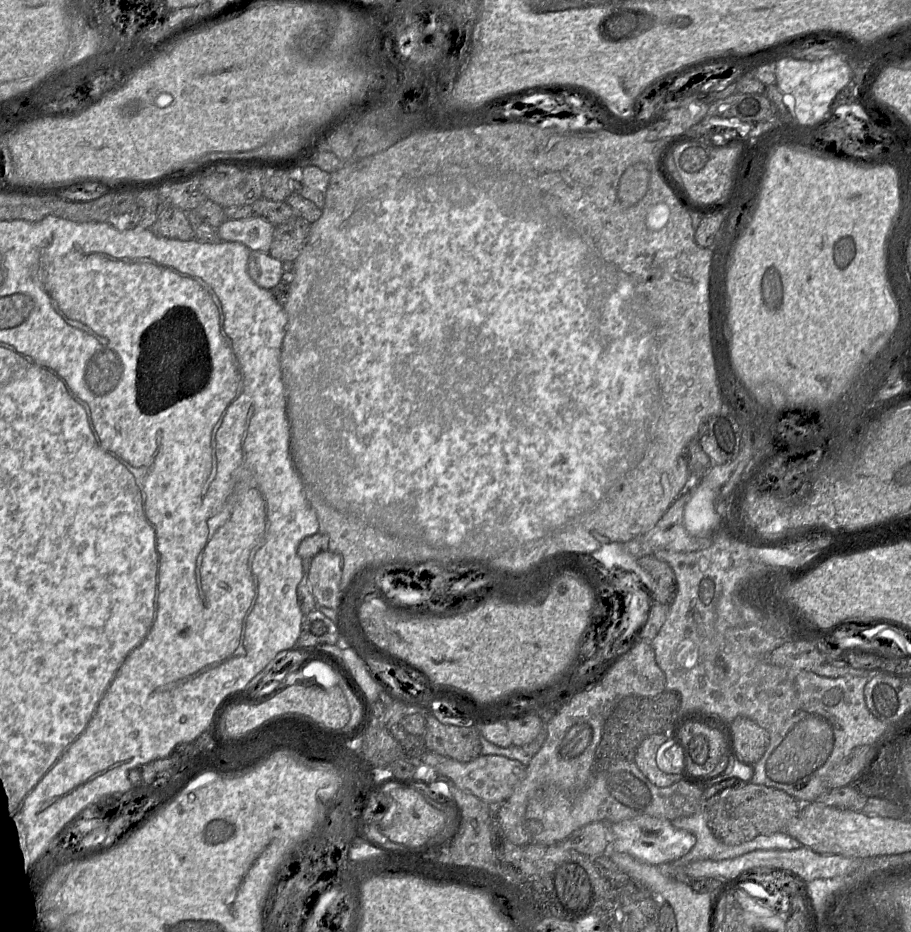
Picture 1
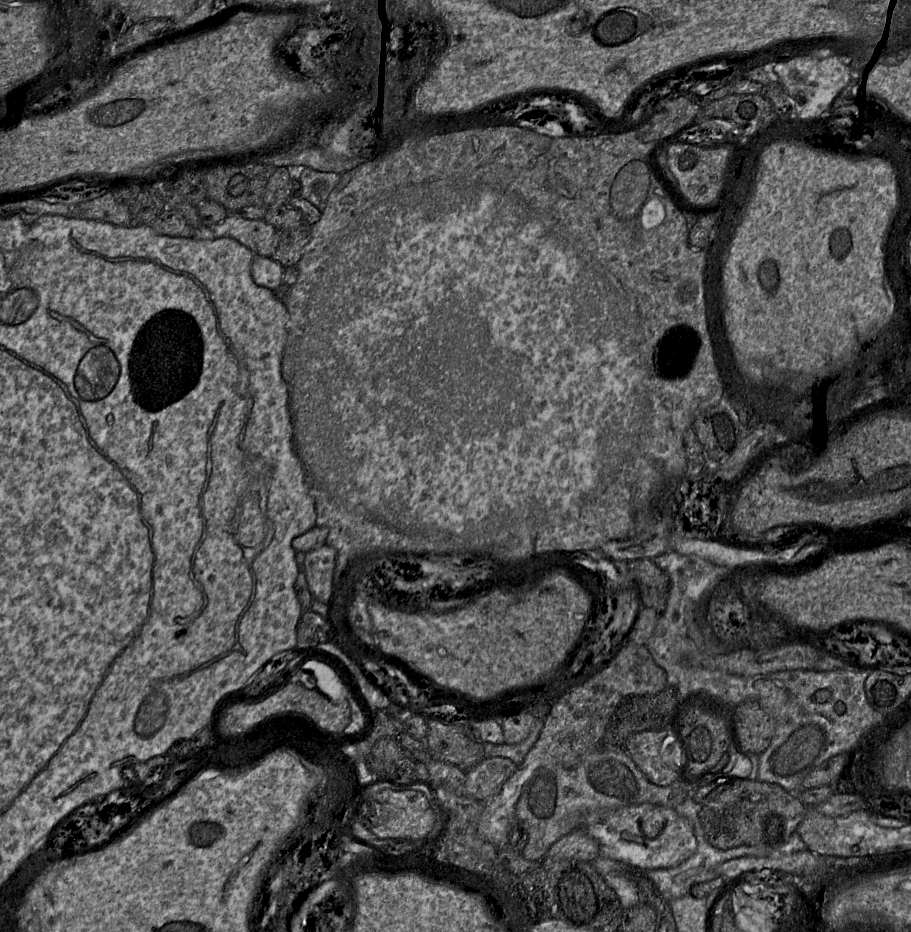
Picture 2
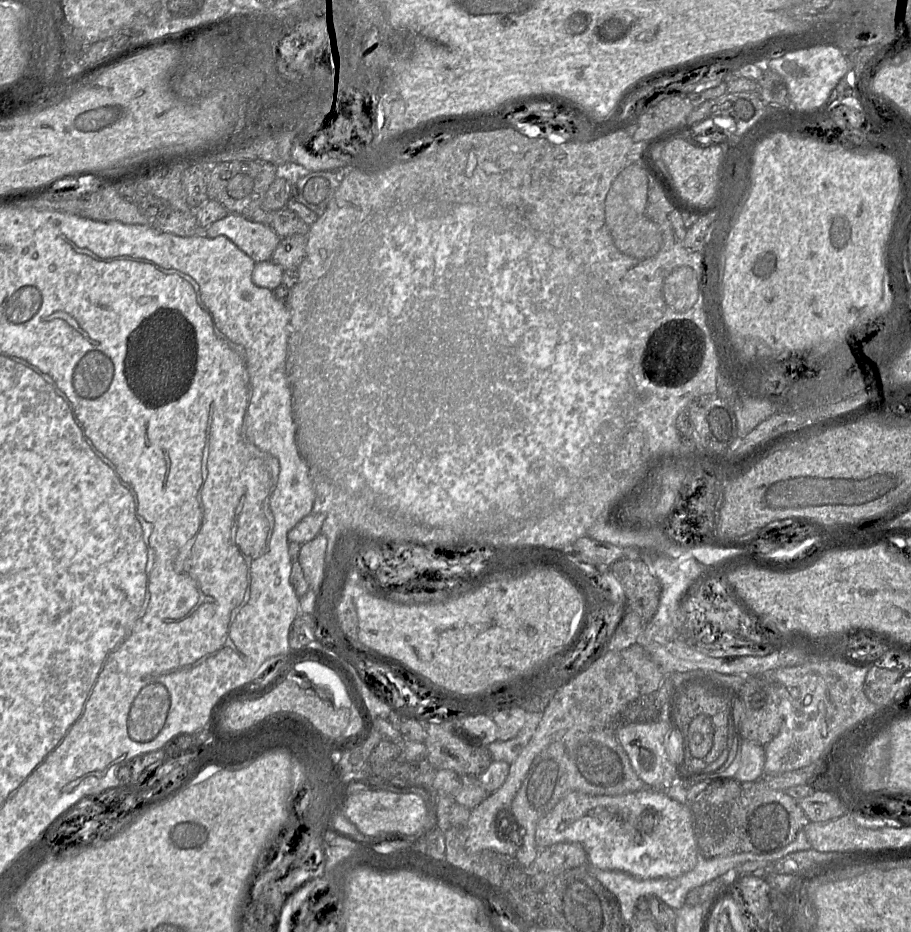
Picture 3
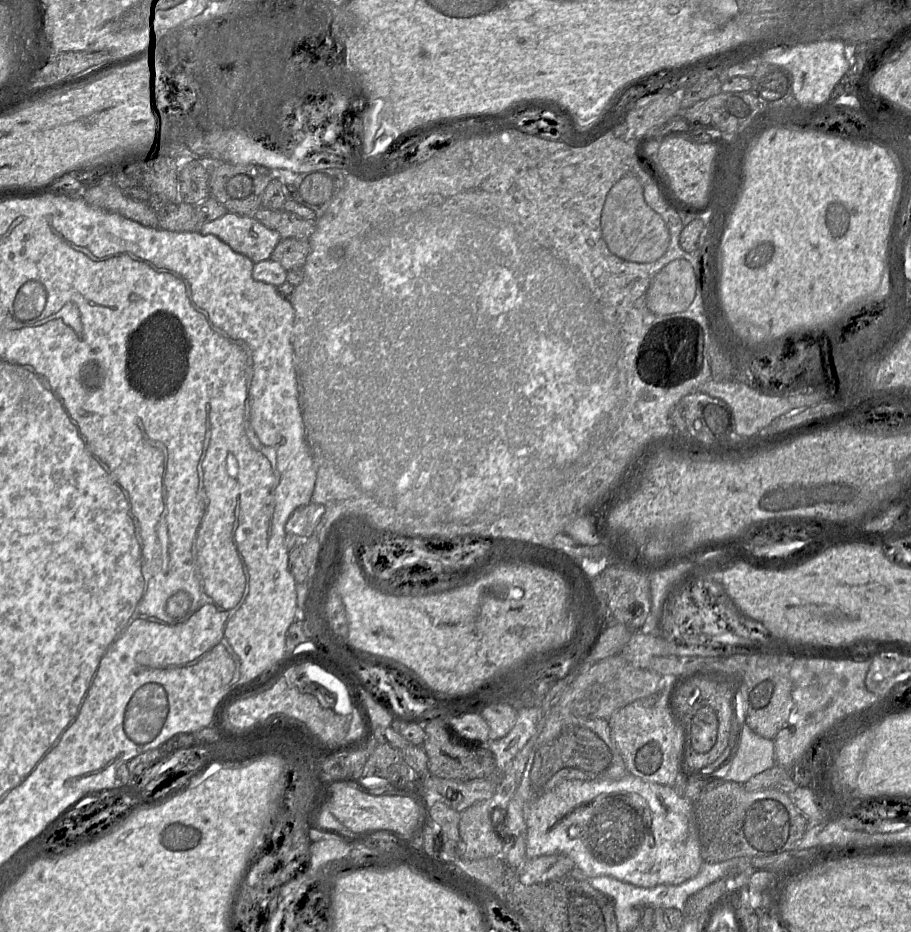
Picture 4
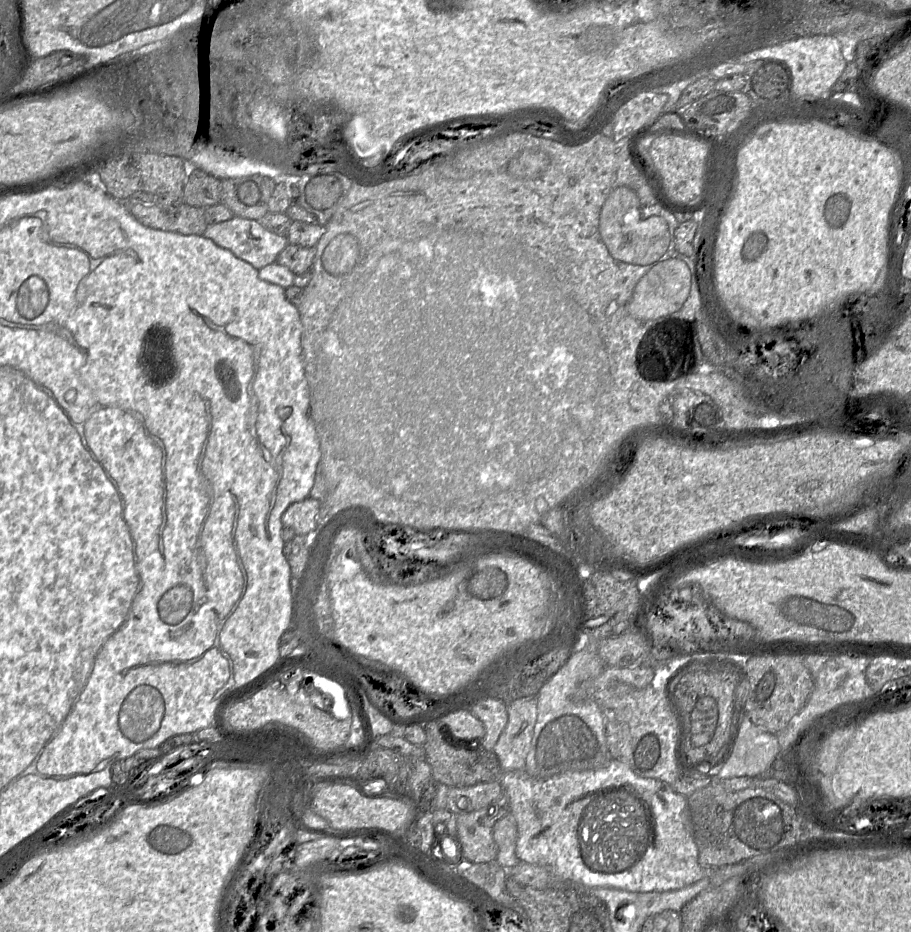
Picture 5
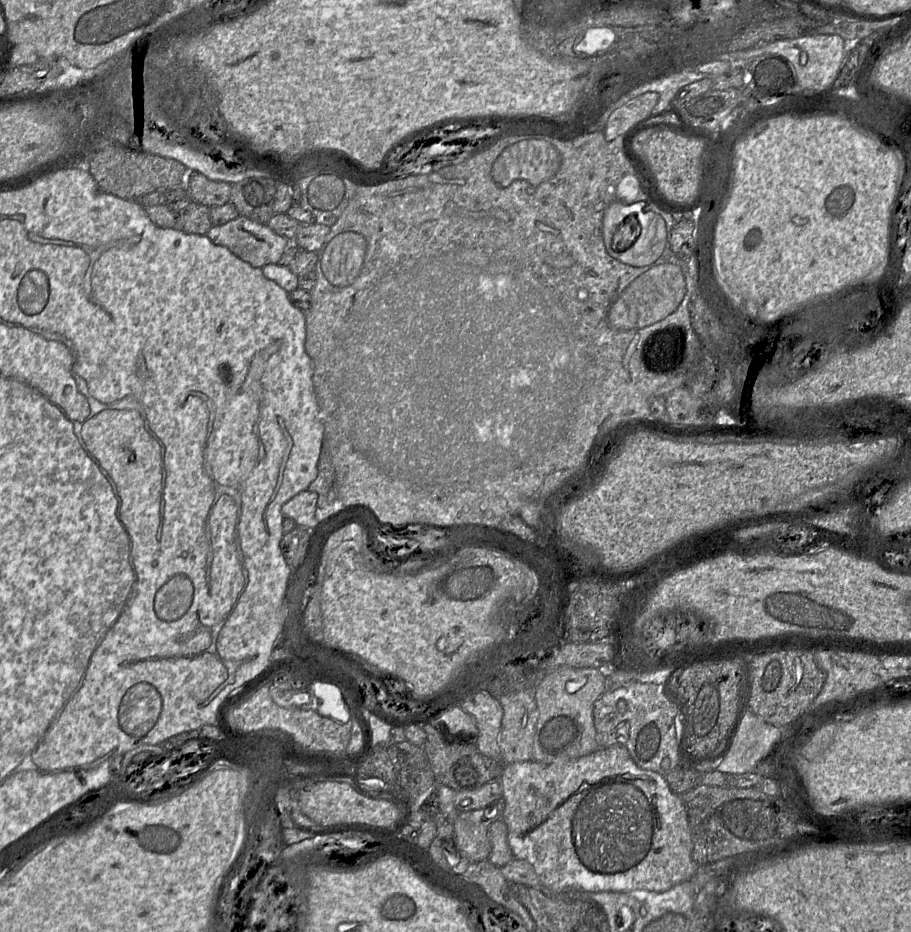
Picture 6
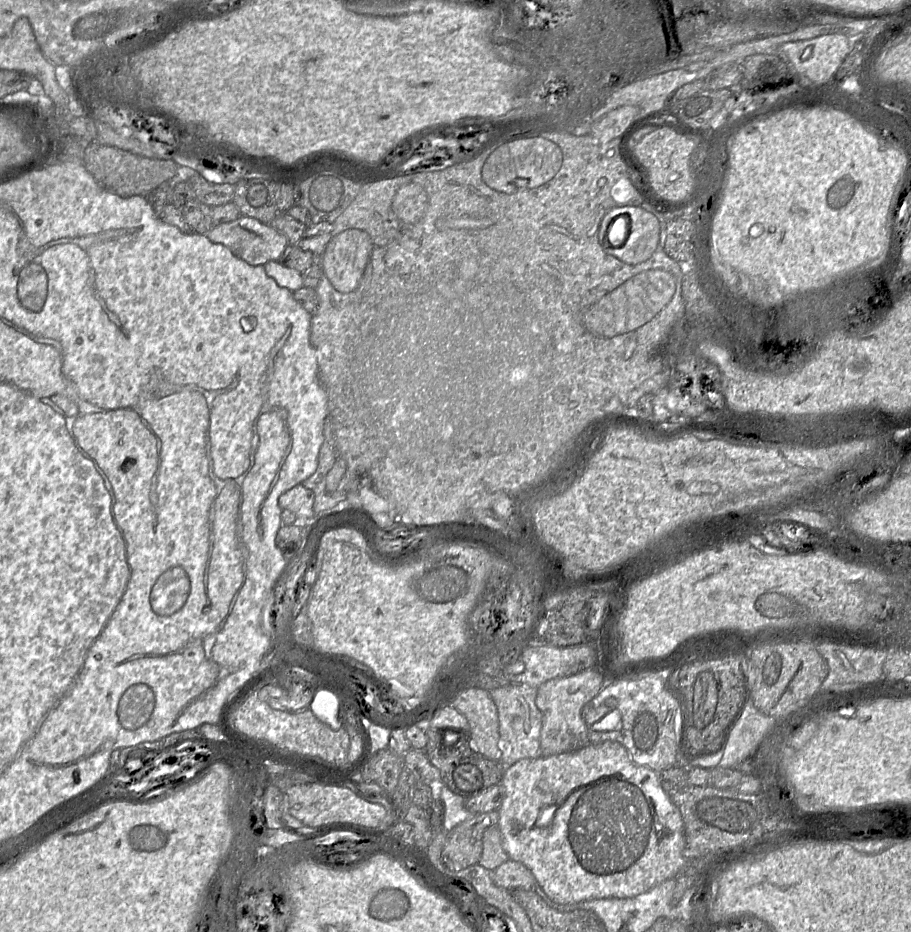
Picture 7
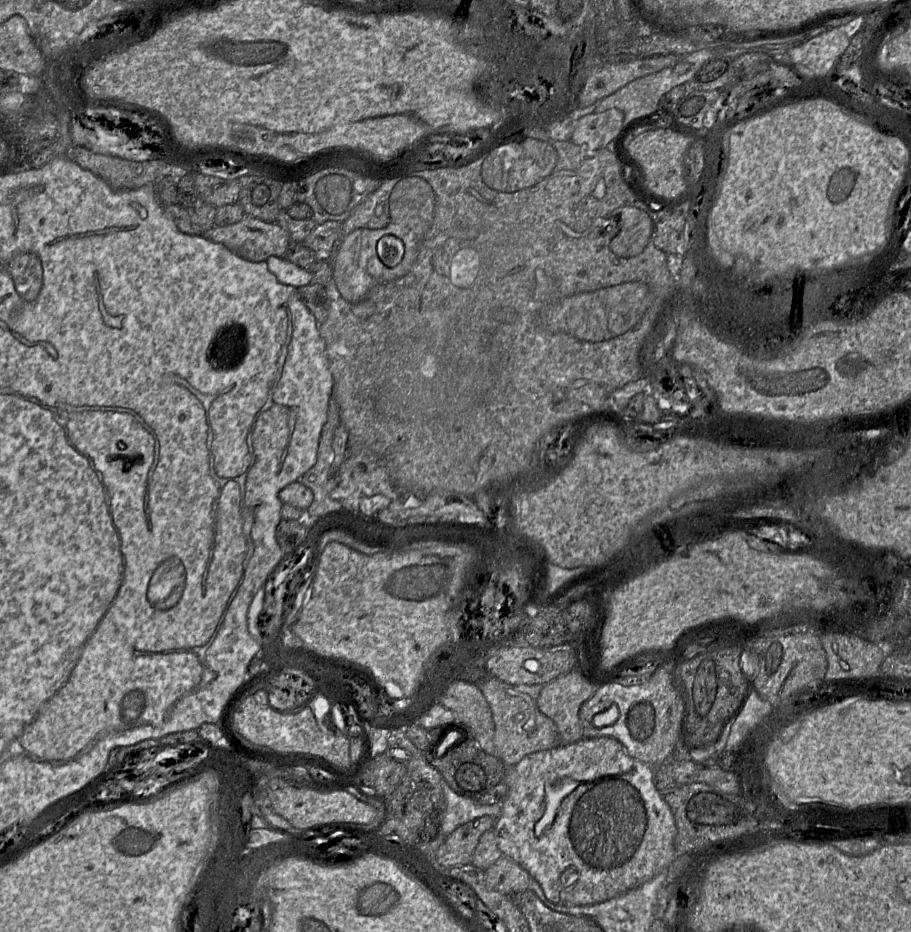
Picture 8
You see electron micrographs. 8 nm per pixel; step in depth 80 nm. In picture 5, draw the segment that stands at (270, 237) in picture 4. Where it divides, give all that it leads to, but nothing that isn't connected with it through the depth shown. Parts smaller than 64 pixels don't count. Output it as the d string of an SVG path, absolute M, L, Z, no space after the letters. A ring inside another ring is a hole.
M238 216L207 225L203 236L258 270L276 262L279 253L289 244L286 235L269 231L257 220Z

